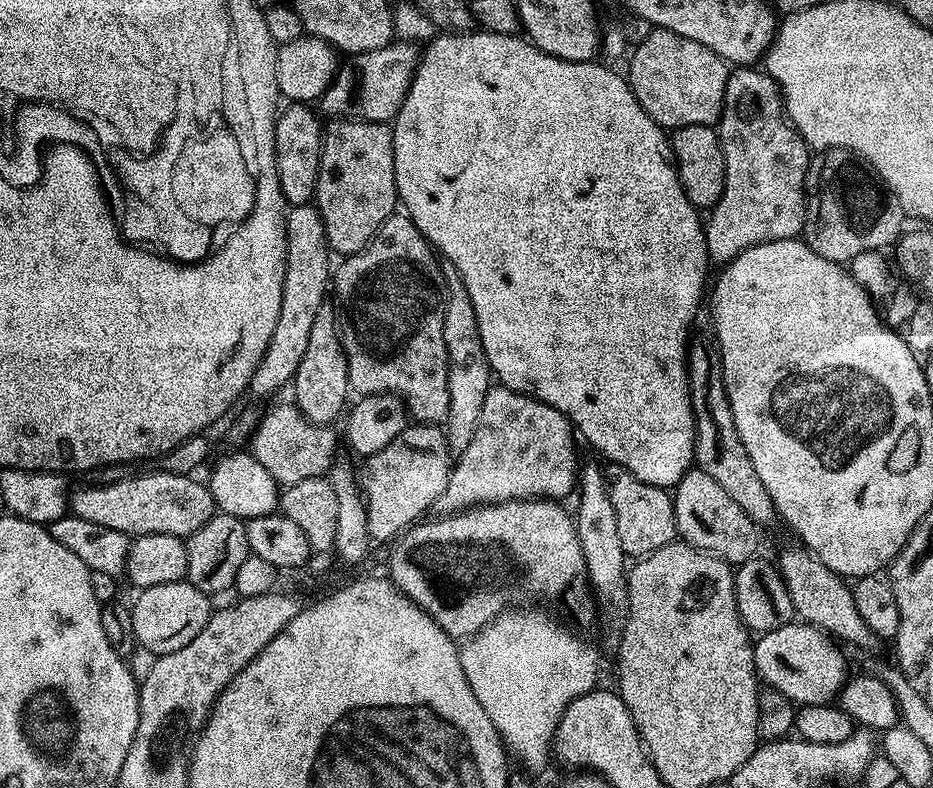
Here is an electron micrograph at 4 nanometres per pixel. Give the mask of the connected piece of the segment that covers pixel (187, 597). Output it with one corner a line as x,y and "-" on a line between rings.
187,579
178,582
166,582
162,586
150,586
139,593
136,601
131,601
132,632
136,635
136,644
152,652
153,657
174,654
174,650
182,650
186,642
202,631
202,626
212,616
214,604
209,597

